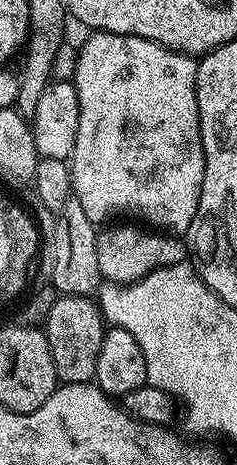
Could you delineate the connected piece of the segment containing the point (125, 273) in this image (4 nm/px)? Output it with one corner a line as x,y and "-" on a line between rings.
119,224
104,225
95,236
100,279
109,282
137,282
158,266
172,266
188,257
189,246
182,237
172,236
166,232
156,232
139,224
115,225

